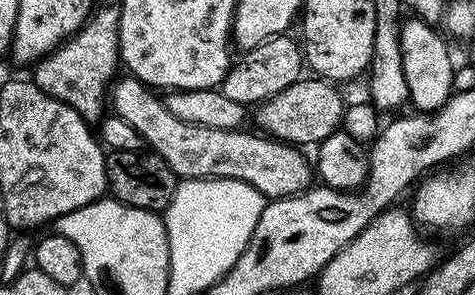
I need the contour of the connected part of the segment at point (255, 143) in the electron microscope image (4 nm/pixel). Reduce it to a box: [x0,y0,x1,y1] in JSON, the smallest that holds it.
[111,77,312,198]

